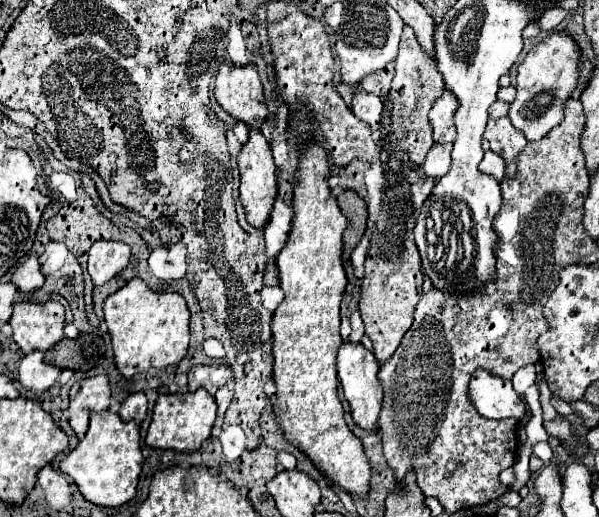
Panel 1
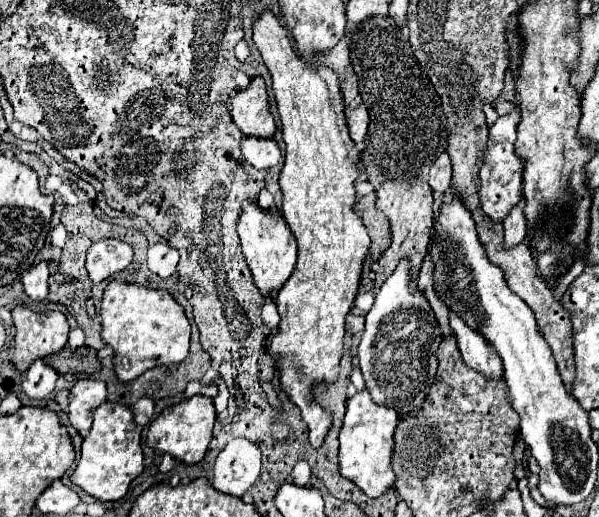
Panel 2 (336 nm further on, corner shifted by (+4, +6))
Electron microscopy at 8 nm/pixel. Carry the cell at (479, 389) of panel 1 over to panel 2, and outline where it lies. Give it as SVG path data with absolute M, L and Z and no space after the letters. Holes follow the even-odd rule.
M451 313L451 329L457 337L457 345L459 351L463 355L463 361L487 375L487 377L503 377L503 369L501 369L501 359L497 357L497 353L493 353L493 349L489 349L489 345L485 345L485 337L481 337L479 333L475 333L475 329L471 329L469 325L465 325L465 321L461 321L461 317L457 317L457 313Z

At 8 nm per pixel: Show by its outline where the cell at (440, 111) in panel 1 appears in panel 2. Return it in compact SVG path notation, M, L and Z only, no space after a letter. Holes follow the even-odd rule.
M521 199L509 213L509 217L503 221L503 229L505 229L505 245L509 245L509 249L513 245L519 245L525 241L527 235L527 225L525 225L525 213L523 213L525 201Z

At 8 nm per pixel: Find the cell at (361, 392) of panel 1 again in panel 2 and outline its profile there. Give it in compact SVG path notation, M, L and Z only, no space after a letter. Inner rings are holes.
M359 391L355 397L347 401L347 413L345 421L339 433L339 473L353 481L365 495L369 497L381 497L385 491L395 487L397 475L391 467L391 455L393 455L393 433L397 429L399 415L395 409L387 409L383 405L377 405L369 391Z

